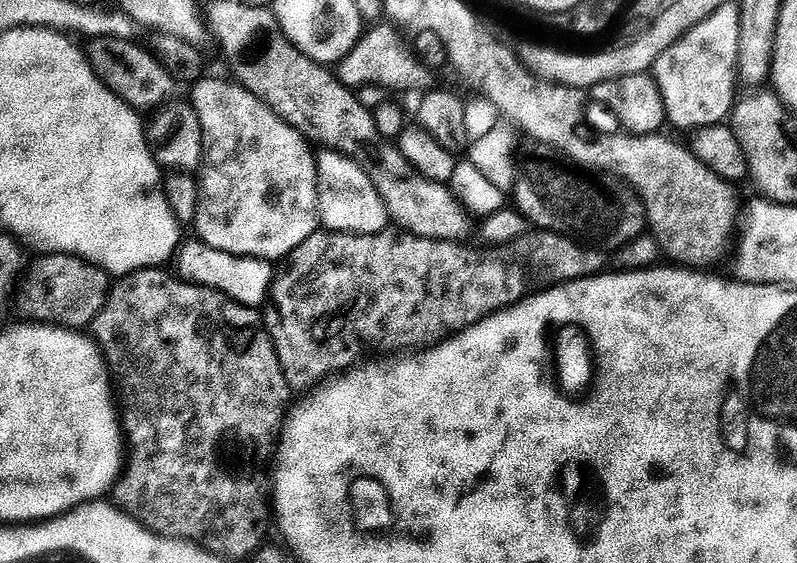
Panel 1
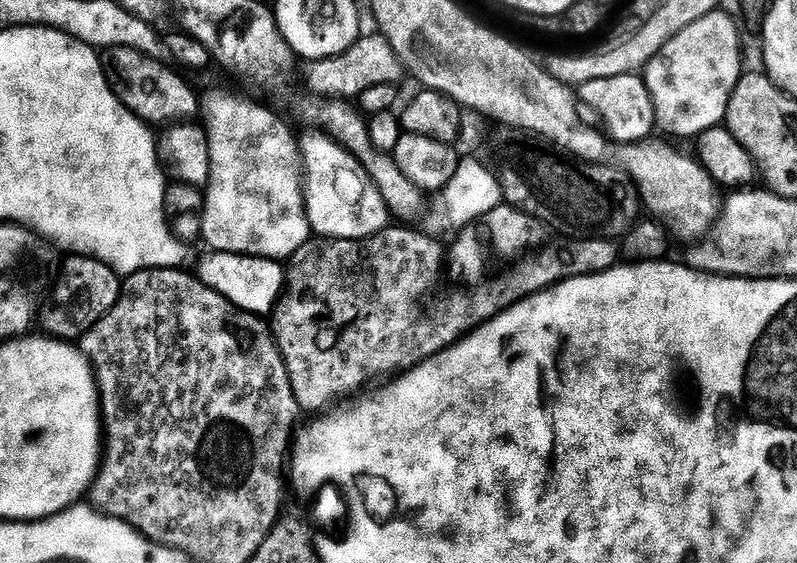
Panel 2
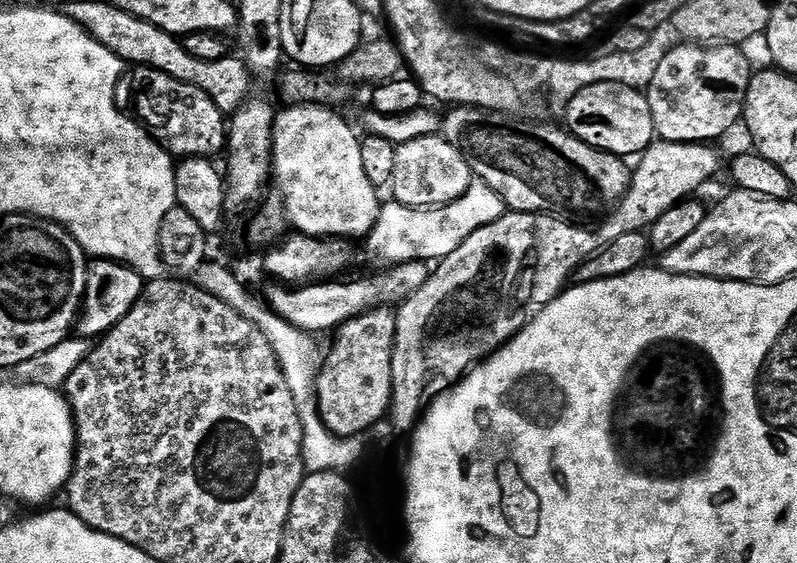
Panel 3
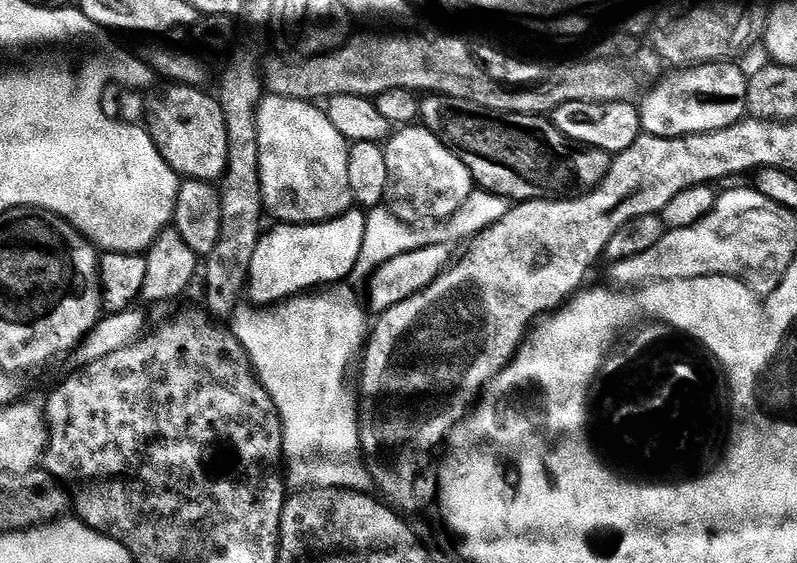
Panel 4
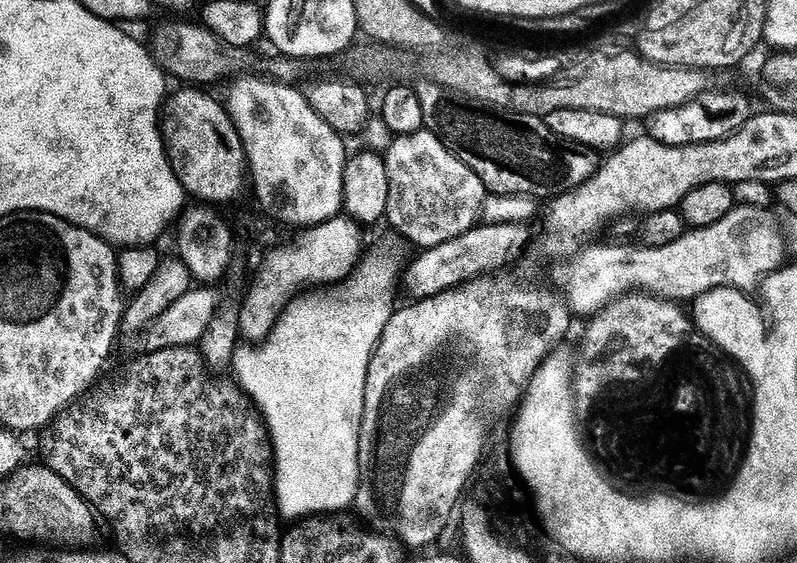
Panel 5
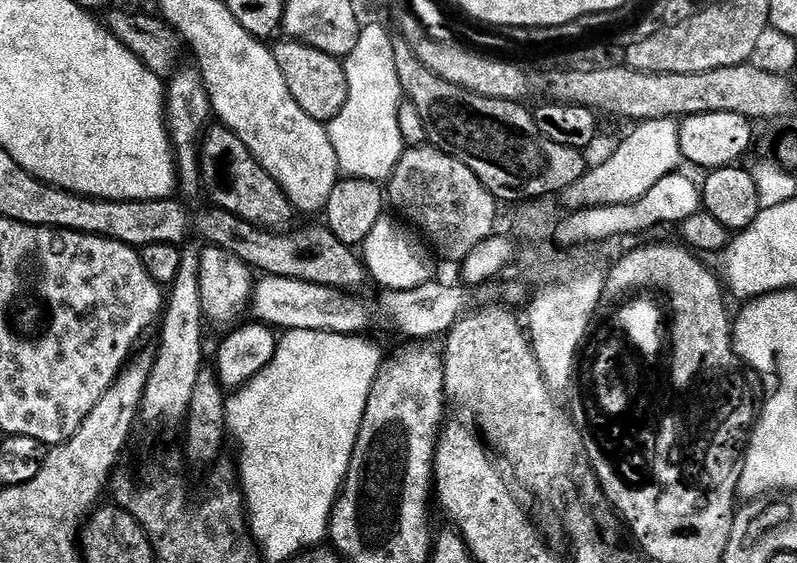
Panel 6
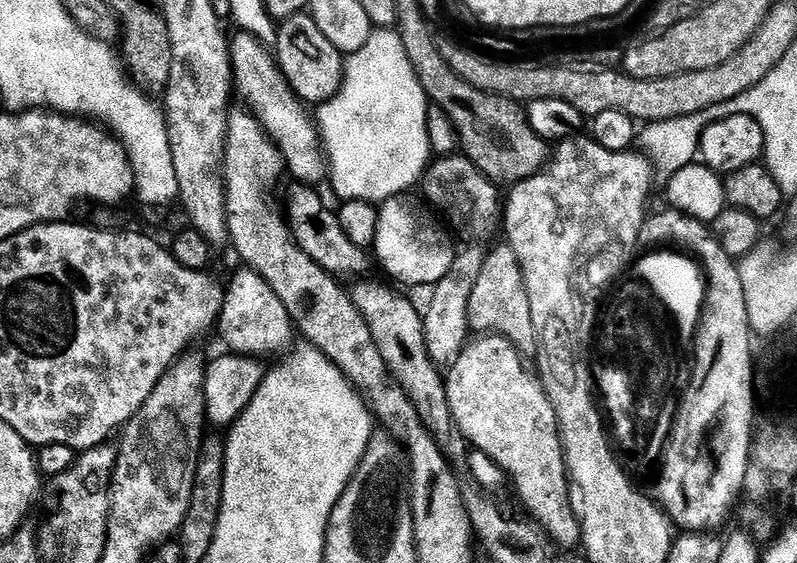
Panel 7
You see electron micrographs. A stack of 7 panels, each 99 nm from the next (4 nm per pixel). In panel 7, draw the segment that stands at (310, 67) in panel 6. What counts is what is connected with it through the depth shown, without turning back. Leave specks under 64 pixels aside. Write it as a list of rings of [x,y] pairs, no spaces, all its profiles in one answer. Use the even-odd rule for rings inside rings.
[[[302,18],[287,19],[275,29],[274,47],[276,46],[276,52],[274,51],[274,63],[280,69],[284,81],[288,83],[297,100],[305,105],[327,104],[340,93],[346,60],[341,53],[313,35],[307,19],[304,19],[305,21],[300,19]]]

